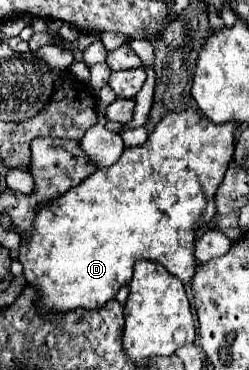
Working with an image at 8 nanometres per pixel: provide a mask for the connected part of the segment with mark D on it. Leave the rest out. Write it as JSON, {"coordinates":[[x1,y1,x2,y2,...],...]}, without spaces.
{"coordinates":[[191,109,171,113,155,125,145,145,125,149,117,163,95,171,79,187,71,187,53,203,45,205,33,221,33,233,25,233,19,249,27,285,37,291,37,313,47,319,55,313,103,307,131,281,133,265,141,259,161,263,169,273,187,283,195,273,195,229,215,215,213,197,233,157,233,133,233,123,213,125,207,117]]}

